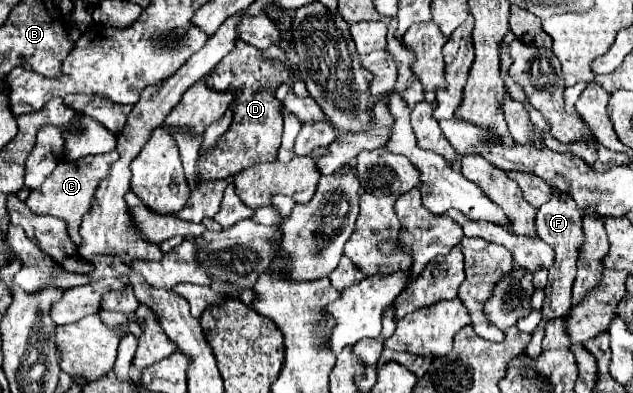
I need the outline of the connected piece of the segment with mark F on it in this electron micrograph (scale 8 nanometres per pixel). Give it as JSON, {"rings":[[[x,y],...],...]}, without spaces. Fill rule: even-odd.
{"rings":[[[554,193],[552,199],[548,203],[544,203],[540,209],[538,209],[538,217],[536,217],[536,231],[538,231],[538,237],[542,241],[546,241],[554,251],[556,251],[556,261],[554,265],[548,269],[548,285],[544,287],[544,293],[546,293],[546,299],[544,299],[544,307],[542,307],[542,313],[544,313],[544,319],[542,323],[538,325],[538,329],[532,333],[532,341],[526,349],[526,355],[528,357],[538,357],[542,351],[540,351],[540,341],[544,339],[544,329],[546,329],[546,323],[558,315],[566,315],[570,311],[570,303],[572,303],[572,285],[574,285],[574,277],[576,277],[576,259],[578,259],[578,245],[584,241],[584,233],[582,233],[582,219],[580,219],[580,209],[578,205],[574,203],[574,199],[568,197],[566,203],[560,201],[560,195]]]}

